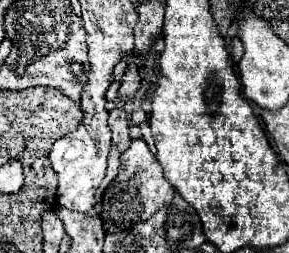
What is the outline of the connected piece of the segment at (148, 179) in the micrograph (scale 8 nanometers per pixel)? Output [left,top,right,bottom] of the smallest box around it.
[101,138,175,230]

